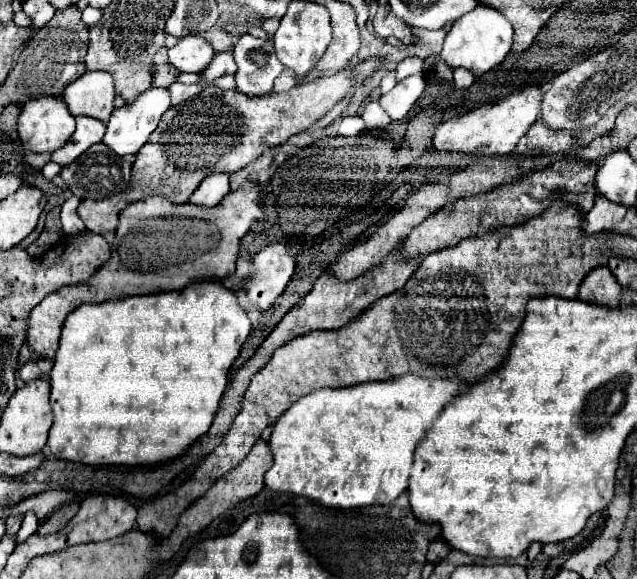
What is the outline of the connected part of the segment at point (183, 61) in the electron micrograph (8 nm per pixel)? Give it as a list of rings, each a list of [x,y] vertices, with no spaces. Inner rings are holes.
[[[188,35],[188,39],[180,39],[172,49],[168,49],[170,65],[174,65],[182,73],[202,73],[212,63],[216,51],[212,45],[198,35]]]

